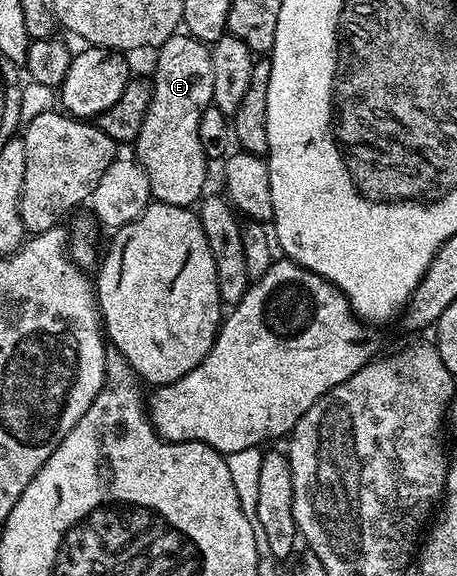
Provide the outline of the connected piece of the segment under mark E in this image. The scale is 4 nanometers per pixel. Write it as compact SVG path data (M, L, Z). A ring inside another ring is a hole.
M176 32L157 47L158 59L154 62L154 78L148 112L136 139L136 159L147 174L150 193L157 201L173 206L193 207L203 197L206 186L206 165L208 159L204 148L200 148L200 116L214 101L212 96L212 56L207 43L196 40L185 32Z

